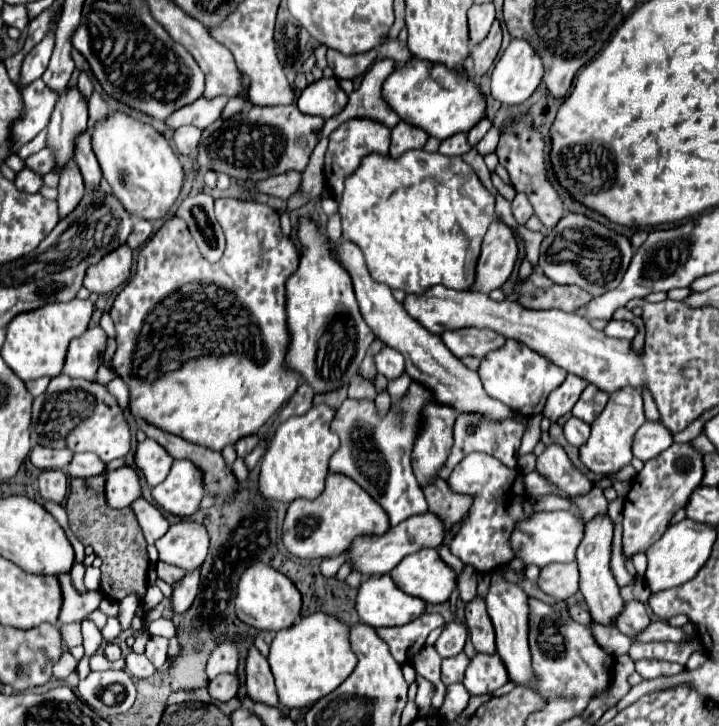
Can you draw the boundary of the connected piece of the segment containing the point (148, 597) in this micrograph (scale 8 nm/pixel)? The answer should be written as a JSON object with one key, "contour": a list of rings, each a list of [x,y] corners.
{"contour":[[[152,584],[148,587],[145,597],[141,599],[140,606],[145,610],[150,610],[159,604],[163,598],[164,595],[161,590],[155,584]]]}

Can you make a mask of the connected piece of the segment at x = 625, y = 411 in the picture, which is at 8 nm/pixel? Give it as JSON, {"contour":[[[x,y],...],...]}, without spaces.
{"contour":[[[626,386],[620,388],[616,392],[610,394],[610,400],[606,404],[606,408],[602,410],[602,414],[592,422],[592,434],[588,438],[588,442],[580,448],[580,460],[584,462],[584,466],[596,474],[612,474],[616,470],[620,470],[622,466],[630,464],[632,460],[632,438],[636,434],[636,430],[646,422],[644,418],[644,400],[640,390]]]}

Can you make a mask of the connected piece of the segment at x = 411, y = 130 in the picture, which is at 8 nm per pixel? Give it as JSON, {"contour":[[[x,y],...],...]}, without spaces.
{"contour":[[[404,120],[398,122],[398,126],[392,130],[392,142],[390,142],[390,156],[396,158],[406,150],[422,148],[428,134],[420,130],[418,126],[408,126]]]}

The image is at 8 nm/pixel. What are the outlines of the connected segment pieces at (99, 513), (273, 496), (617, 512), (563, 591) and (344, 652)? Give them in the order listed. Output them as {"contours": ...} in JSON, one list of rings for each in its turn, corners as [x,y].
{"contours":[[[[92,476],[92,478],[74,478],[70,480],[70,494],[66,500],[68,524],[76,530],[76,538],[82,544],[94,548],[94,554],[102,558],[102,584],[100,590],[108,600],[122,600],[130,592],[138,592],[144,596],[144,580],[148,570],[148,554],[146,554],[146,540],[136,522],[136,516],[130,508],[114,510],[104,500],[104,482],[106,478]]],[[[322,404],[310,408],[304,416],[290,416],[278,426],[260,464],[258,490],[264,500],[290,504],[296,498],[318,498],[318,494],[324,490],[324,478],[328,476],[328,460],[340,446],[338,436],[330,430],[332,416],[334,410]]],[[[616,498],[608,504],[608,516],[612,518],[614,524],[620,524],[622,522],[622,508],[624,508],[624,500],[622,498]]],[[[550,564],[540,570],[538,586],[544,594],[556,600],[568,600],[578,592],[578,566],[570,564]]],[[[322,612],[300,618],[288,630],[280,630],[272,640],[268,654],[278,702],[286,708],[310,708],[320,698],[334,692],[352,674],[356,662],[348,642],[348,626]]]]}

